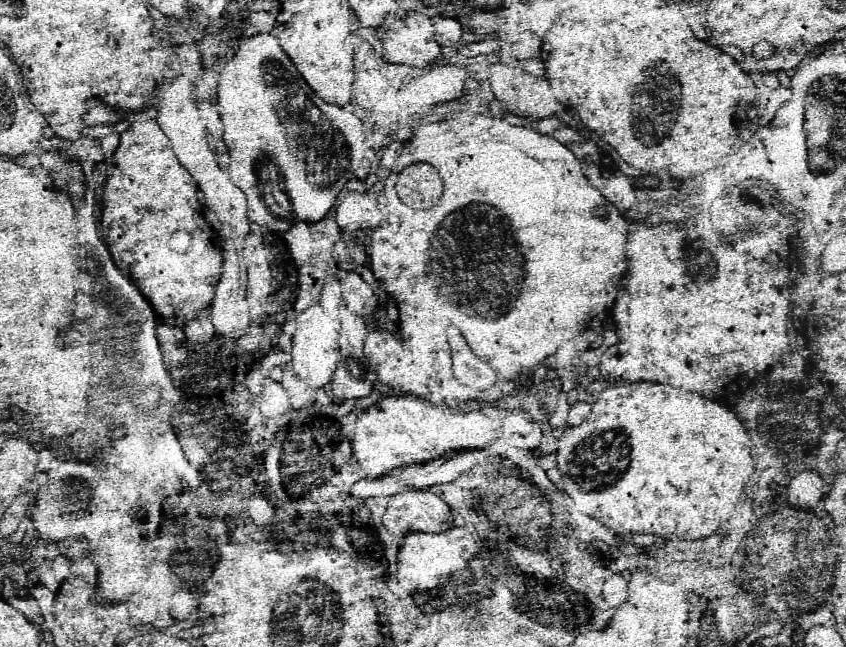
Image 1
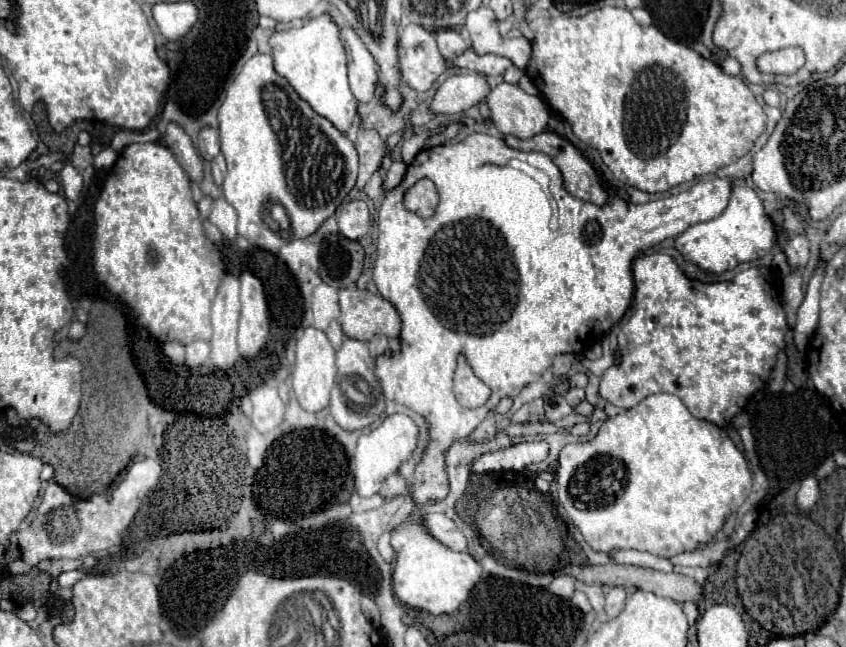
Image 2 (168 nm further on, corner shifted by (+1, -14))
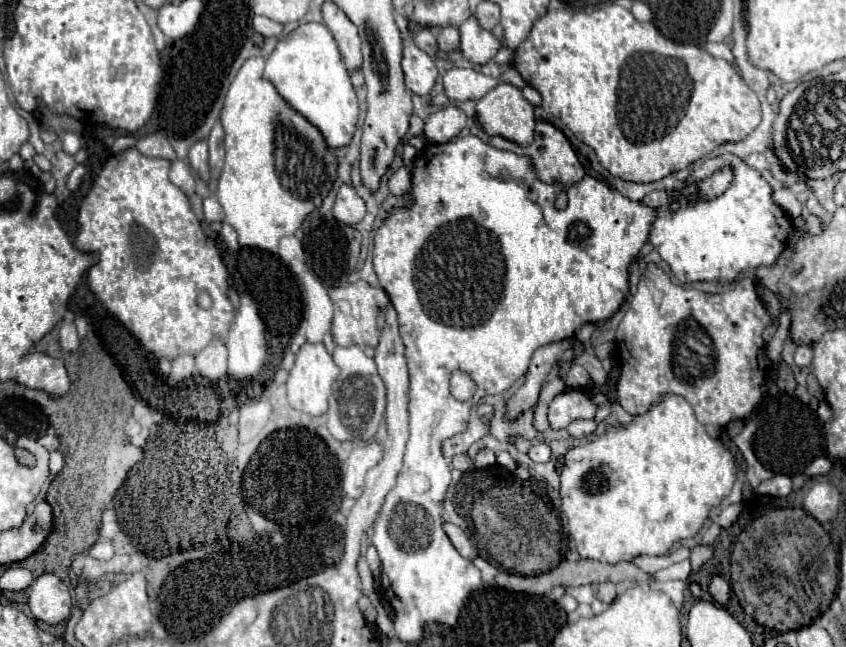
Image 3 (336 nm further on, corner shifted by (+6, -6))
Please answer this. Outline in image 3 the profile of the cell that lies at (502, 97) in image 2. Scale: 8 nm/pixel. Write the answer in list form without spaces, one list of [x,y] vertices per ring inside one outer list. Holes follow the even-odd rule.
[[[500,84],[494,90],[490,90],[486,96],[482,96],[476,104],[476,116],[478,116],[478,124],[480,128],[488,134],[488,136],[502,136],[506,140],[512,140],[520,146],[532,144],[534,142],[534,106],[524,100],[522,92],[516,86],[510,84]]]

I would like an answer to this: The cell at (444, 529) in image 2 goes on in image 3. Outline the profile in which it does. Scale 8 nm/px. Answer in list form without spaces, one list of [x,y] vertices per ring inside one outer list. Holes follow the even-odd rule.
[[[444,524],[444,530],[446,530],[446,534],[450,536],[450,542],[454,544],[454,548],[456,548],[464,558],[474,560],[476,550],[474,550],[472,542],[468,540],[466,532],[464,532],[464,530],[460,530],[460,528],[458,528],[458,526],[454,526],[454,524]]]

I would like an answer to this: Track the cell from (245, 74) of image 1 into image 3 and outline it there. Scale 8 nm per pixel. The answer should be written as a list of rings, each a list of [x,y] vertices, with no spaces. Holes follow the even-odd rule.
[[[250,58],[234,78],[230,85],[228,96],[222,108],[222,126],[224,126],[224,148],[226,162],[218,180],[218,202],[224,210],[224,222],[228,222],[236,234],[240,246],[258,248],[276,252],[278,242],[286,236],[292,236],[302,220],[314,212],[326,194],[330,192],[336,180],[336,156],[326,146],[322,134],[304,120],[298,112],[294,112],[276,92],[276,88],[262,78],[264,58]]]

